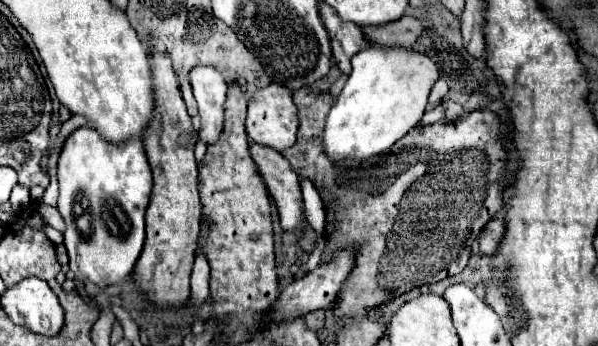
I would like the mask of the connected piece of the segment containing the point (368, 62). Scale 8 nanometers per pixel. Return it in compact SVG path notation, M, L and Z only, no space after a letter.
M371 47L361 53L357 53L351 59L353 73L349 75L343 91L335 99L327 119L325 119L325 129L323 129L323 149L331 161L343 161L343 159L355 159L355 161L365 161L373 159L393 147L395 141L405 137L421 119L429 91L433 83L439 79L437 65L423 53L417 53L413 49L403 49L403 47L393 47L393 49L381 49L381 47Z

